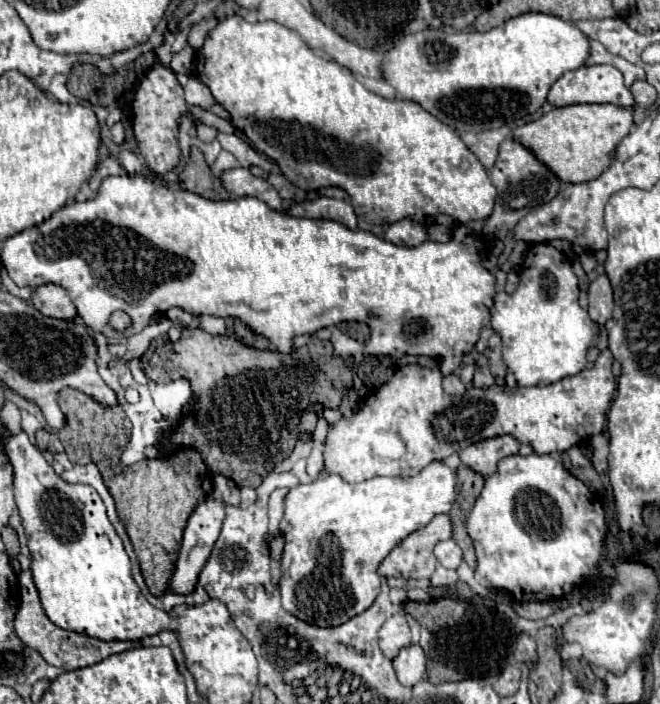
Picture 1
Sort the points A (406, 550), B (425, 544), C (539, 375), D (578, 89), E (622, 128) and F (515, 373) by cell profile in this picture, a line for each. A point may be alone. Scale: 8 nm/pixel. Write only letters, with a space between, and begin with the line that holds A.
A B
C F
D
E

